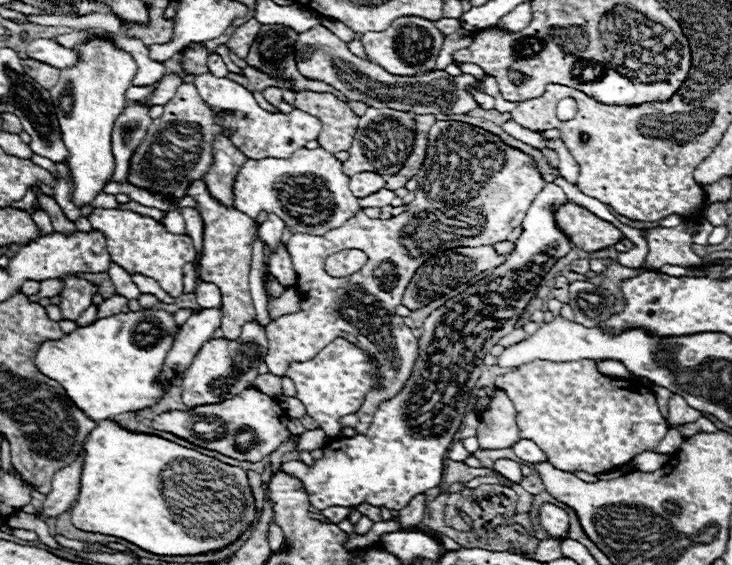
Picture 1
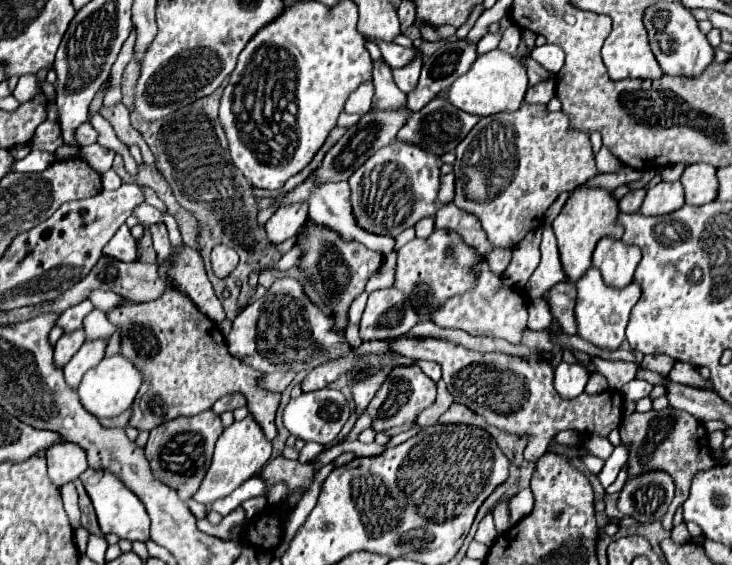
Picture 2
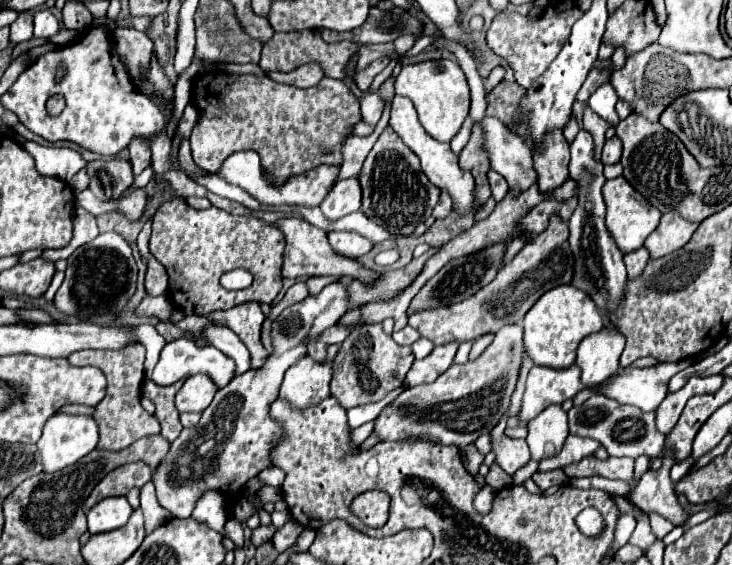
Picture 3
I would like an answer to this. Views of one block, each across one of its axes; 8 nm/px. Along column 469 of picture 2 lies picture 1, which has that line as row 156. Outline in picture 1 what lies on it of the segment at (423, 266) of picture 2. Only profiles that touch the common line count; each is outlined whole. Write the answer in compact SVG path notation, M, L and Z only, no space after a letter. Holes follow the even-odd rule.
M210 72L196 76L194 80L200 96L204 98L204 102L208 102L208 106L216 112L228 110L230 113L228 119L215 119L216 122L230 131L230 142L250 160L262 160L262 158L290 158L296 150L304 148L308 142L316 140L320 130L322 130L322 122L314 116L310 116L304 110L294 108L292 112L284 114L280 110L268 112L264 108L258 106L258 102L254 100L252 92L246 90L244 86L232 82L230 78L216 78Z

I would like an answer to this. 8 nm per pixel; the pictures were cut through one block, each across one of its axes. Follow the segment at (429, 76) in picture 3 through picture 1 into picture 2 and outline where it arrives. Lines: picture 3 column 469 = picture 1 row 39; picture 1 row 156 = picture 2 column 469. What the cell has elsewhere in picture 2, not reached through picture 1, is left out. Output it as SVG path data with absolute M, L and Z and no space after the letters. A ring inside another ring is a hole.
M492 50L478 56L472 68L460 78L456 78L456 82L450 86L450 102L456 108L466 110L470 114L488 116L488 114L498 114L506 110L516 110L524 102L526 90L528 90L526 66L510 54Z

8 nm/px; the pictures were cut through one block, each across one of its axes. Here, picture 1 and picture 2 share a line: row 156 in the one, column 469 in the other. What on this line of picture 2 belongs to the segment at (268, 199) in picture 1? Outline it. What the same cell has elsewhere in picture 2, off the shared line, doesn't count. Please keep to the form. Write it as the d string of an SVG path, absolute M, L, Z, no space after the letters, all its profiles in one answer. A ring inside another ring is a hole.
M480 260L478 264L474 264L474 272L478 276L478 284L470 292L464 292L464 296L452 296L450 300L446 300L446 304L442 304L442 308L438 312L430 312L428 320L432 320L440 328L464 330L470 336L504 338L510 344L520 344L520 338L522 338L522 332L526 330L526 320L528 320L528 294L526 294L526 290L522 290L522 288L514 290L512 286L504 286L500 274L494 274L486 260Z

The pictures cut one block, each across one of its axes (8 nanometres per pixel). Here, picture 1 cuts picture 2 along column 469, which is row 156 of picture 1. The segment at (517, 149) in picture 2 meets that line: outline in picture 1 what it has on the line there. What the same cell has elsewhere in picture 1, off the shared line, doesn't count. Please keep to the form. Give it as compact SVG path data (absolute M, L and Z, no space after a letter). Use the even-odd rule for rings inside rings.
M182 84L172 100L164 106L164 114L148 126L148 138L138 146L132 158L132 170L128 182L138 188L172 194L176 198L186 196L192 180L204 178L212 164L212 140L214 134L224 130L214 122L210 106L200 98L194 84Z

